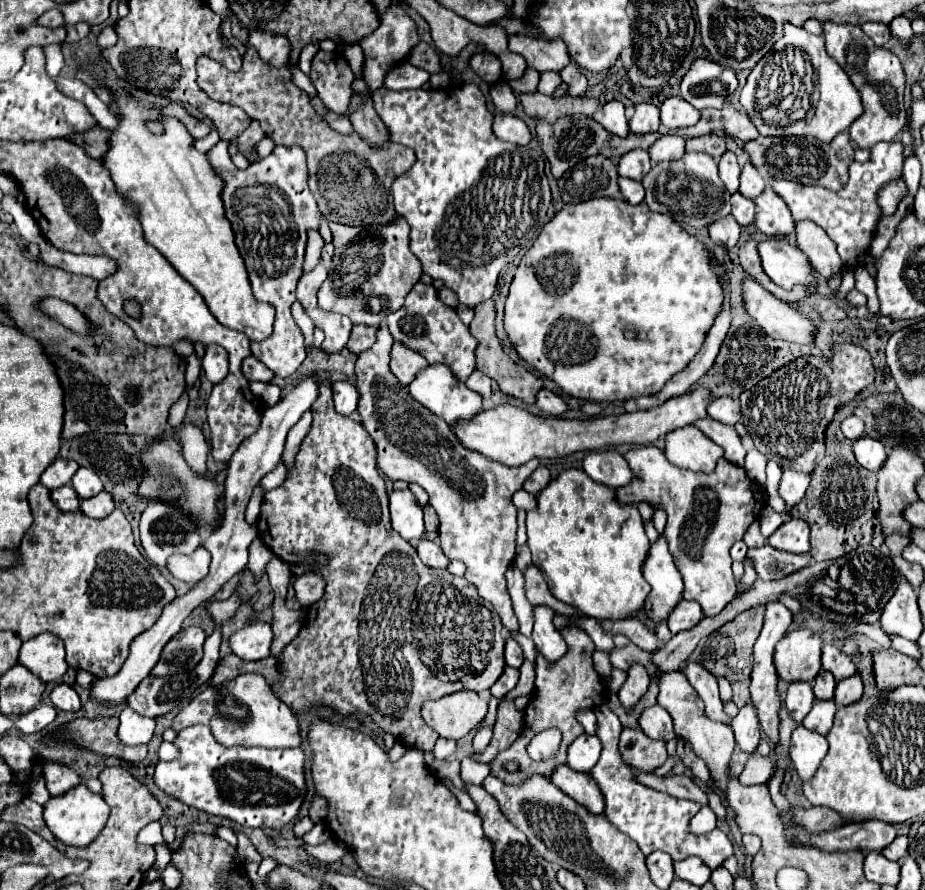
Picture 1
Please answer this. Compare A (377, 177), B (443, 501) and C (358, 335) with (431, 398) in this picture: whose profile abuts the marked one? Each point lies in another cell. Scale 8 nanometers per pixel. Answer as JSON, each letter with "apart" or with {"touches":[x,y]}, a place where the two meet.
{"A":"apart","B":{"touches":[427,407]},"C":"apart"}

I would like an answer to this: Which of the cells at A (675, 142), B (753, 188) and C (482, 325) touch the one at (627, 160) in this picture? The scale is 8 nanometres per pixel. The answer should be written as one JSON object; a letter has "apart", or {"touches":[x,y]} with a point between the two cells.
{"A":{"touches":[649,157]},"B":"apart","C":"apart"}

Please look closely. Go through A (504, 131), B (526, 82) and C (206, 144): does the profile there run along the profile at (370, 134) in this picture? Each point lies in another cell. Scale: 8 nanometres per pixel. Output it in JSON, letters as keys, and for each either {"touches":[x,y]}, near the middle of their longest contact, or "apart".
{"A":"apart","B":"apart","C":"apart"}

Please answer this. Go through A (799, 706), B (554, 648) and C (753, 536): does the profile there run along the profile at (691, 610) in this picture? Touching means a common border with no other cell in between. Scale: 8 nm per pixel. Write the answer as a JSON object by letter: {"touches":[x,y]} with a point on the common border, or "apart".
{"A":"apart","B":"apart","C":"apart"}

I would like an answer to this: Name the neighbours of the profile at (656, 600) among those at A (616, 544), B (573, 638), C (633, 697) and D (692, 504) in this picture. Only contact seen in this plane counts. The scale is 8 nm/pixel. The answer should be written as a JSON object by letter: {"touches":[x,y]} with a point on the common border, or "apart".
{"A":{"touches":[645,578]},"B":"apart","C":"apart","D":{"touches":[675,565]}}

